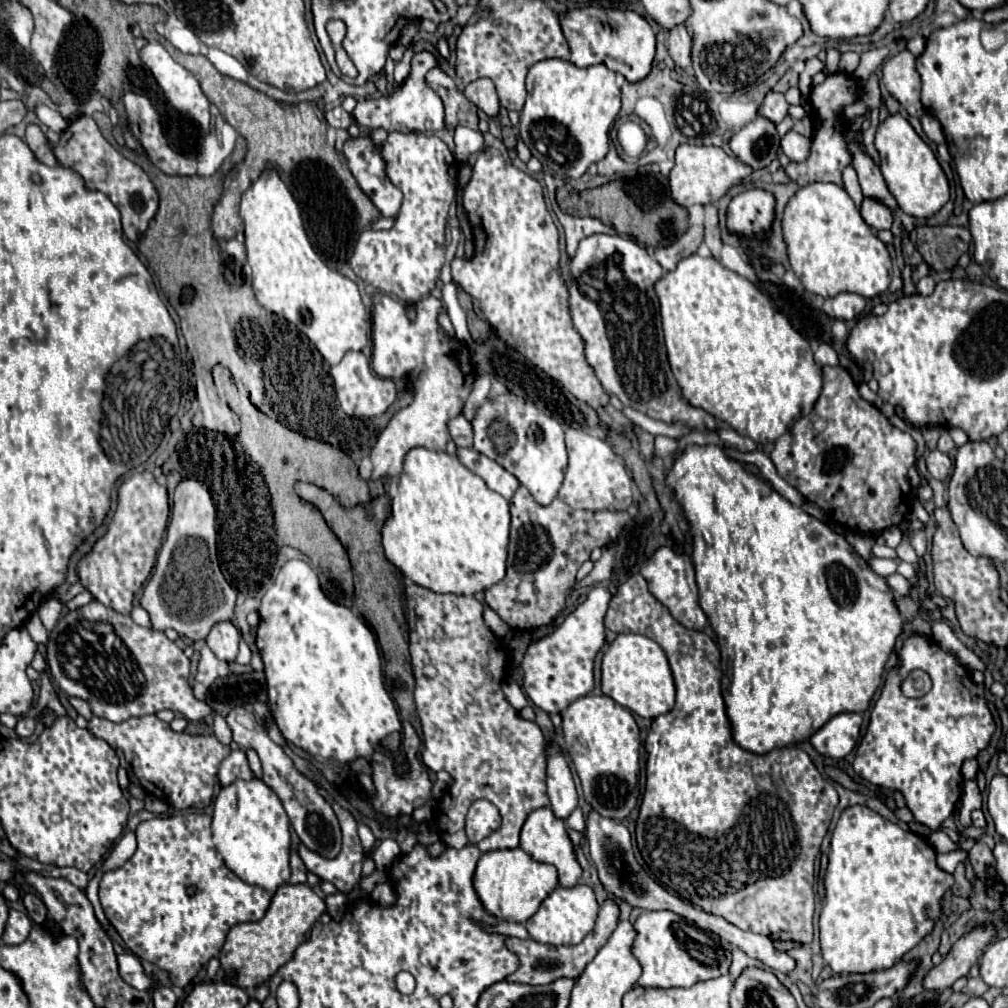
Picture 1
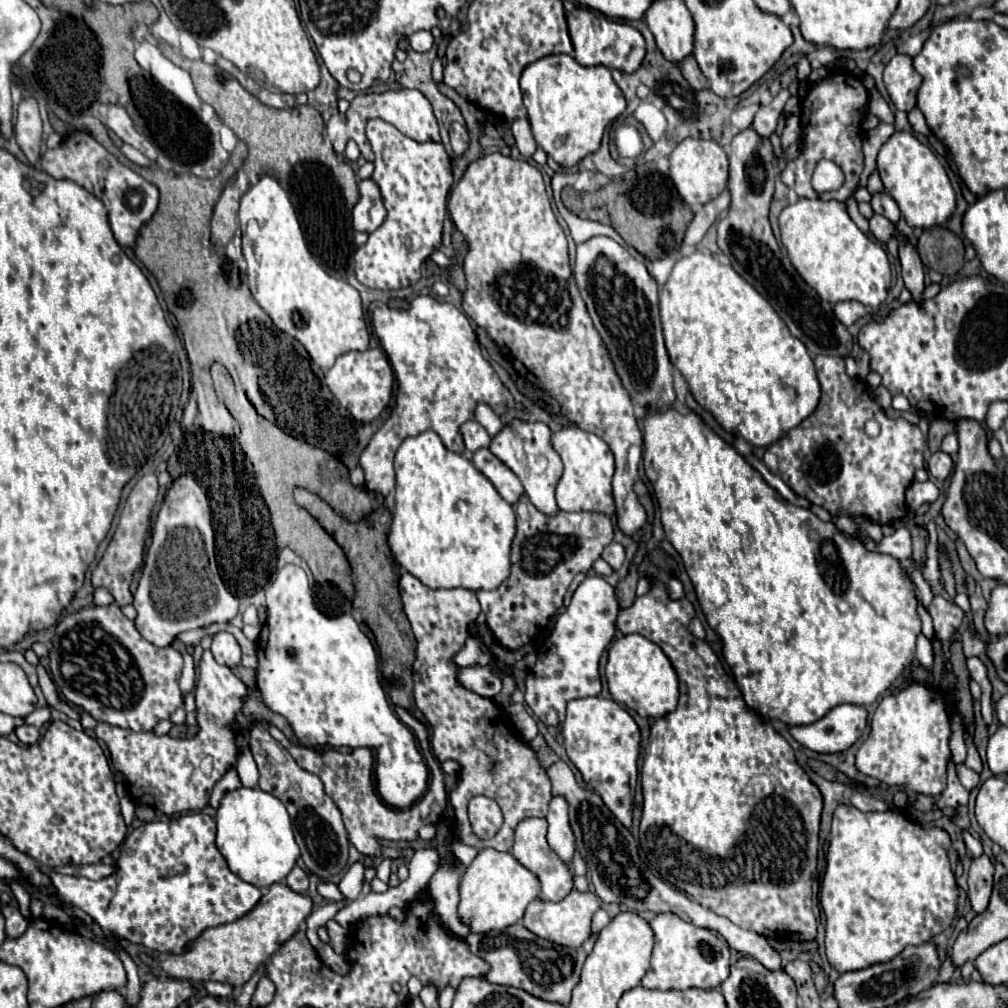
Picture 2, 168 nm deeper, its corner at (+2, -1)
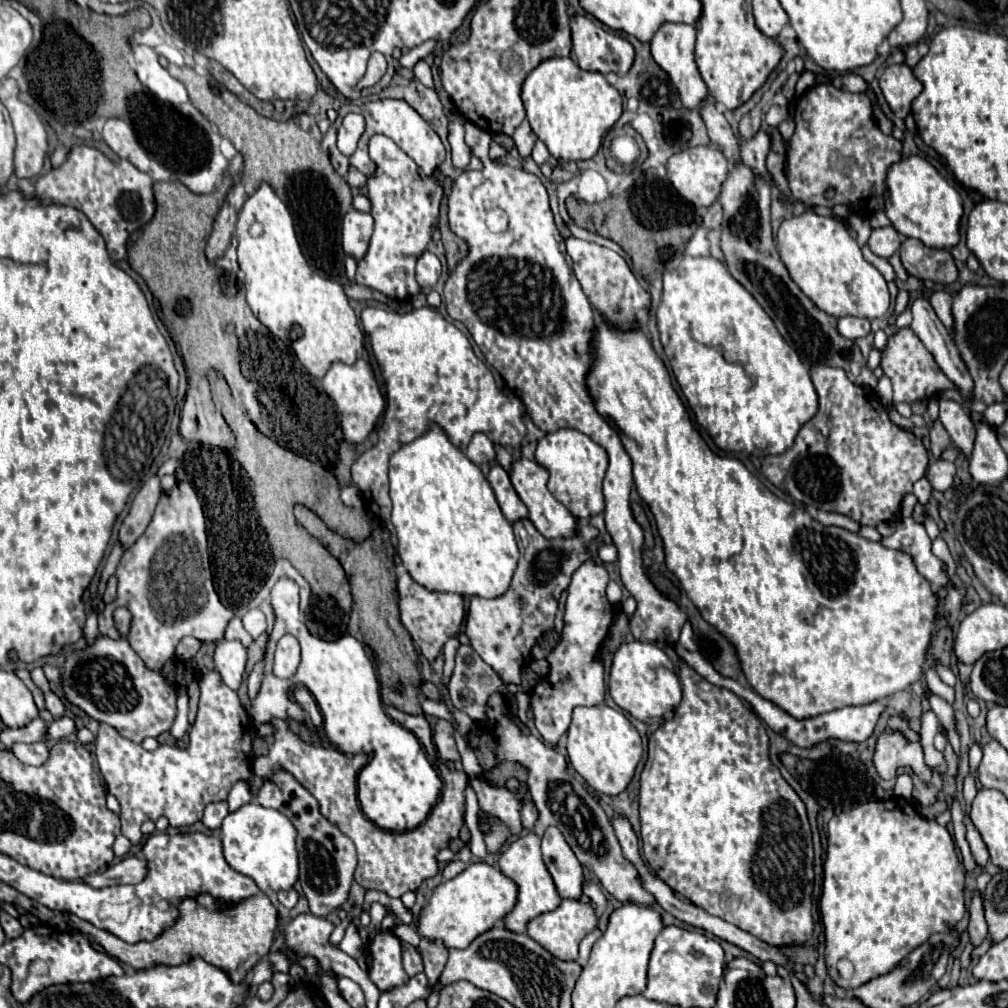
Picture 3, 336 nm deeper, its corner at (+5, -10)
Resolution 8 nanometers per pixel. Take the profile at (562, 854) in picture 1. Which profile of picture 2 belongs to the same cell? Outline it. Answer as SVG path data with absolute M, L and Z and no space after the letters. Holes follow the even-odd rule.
M545 818L523 820L523 824L519 824L519 828L515 830L515 844L511 848L511 856L521 866L525 866L527 870L531 870L537 876L541 900L559 902L573 890L573 876L565 864L559 864L559 856L555 856L555 852L551 852L551 848L547 848L545 834L547 834L547 820Z

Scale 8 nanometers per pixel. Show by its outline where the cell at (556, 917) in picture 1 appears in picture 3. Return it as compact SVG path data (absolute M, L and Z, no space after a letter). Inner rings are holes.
M564 899L558 909L534 917L534 919L526 925L526 933L528 933L528 937L532 937L536 943L540 943L546 951L550 951L554 957L564 959L564 961L576 961L576 959L578 959L578 943L582 941L582 937L584 937L586 933L590 933L590 931L596 927L596 923L598 923L598 921L596 921L594 909L592 909L588 903Z

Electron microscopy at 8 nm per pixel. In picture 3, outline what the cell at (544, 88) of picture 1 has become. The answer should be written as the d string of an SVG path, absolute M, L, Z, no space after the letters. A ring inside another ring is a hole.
M552 57L542 61L522 85L522 101L532 131L558 161L582 161L596 155L604 133L622 115L620 93L602 73L582 71L574 61Z

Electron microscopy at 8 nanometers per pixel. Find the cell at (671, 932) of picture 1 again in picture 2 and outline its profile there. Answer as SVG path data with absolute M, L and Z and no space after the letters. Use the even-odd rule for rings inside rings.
M673 912L657 914L651 920L655 932L655 948L651 956L651 968L645 974L641 986L647 990L689 990L703 988L715 990L729 976L729 946L723 938L707 928L697 928L691 922L675 916Z

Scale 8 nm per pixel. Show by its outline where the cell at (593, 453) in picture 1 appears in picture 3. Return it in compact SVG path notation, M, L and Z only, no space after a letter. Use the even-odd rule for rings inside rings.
M572 429L548 433L544 439L538 441L536 461L548 469L548 489L572 513L572 517L590 519L604 511L602 481L608 469L608 455L590 437Z

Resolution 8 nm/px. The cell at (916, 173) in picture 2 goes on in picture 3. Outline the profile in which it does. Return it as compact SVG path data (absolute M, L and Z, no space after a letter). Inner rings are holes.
M910 155L890 165L886 175L884 211L892 221L892 227L904 235L922 241L926 247L950 249L958 243L958 225L962 219L962 199L958 191L922 157Z

